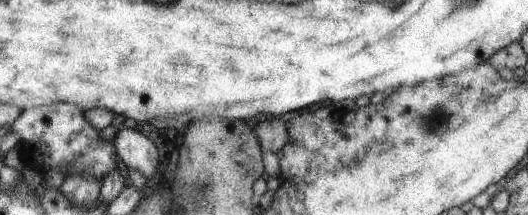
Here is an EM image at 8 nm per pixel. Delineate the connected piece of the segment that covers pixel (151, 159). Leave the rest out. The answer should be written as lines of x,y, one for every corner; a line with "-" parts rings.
121,127
113,142
125,166
142,172
144,178
155,182
158,176
159,148
151,138
134,128

